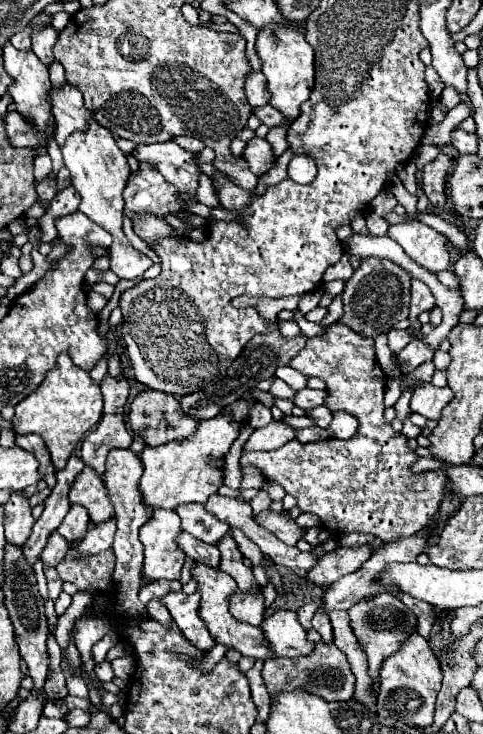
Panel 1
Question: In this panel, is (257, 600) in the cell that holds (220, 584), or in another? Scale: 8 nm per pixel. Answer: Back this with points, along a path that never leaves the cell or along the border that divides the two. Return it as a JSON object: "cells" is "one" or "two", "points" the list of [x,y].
{"cells":"two","points":[[238,589],[228,599],[230,615],[235,620],[238,620],[238,623],[247,623],[251,626],[260,627]]}

